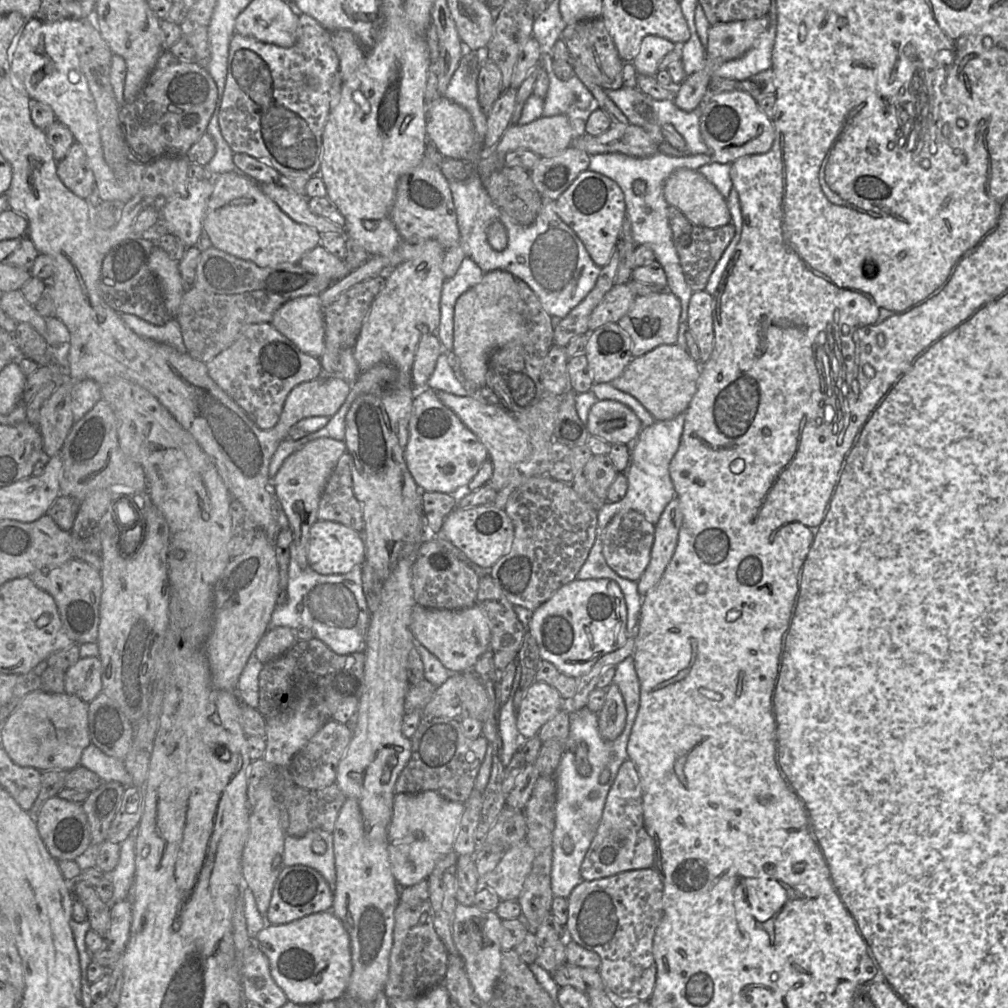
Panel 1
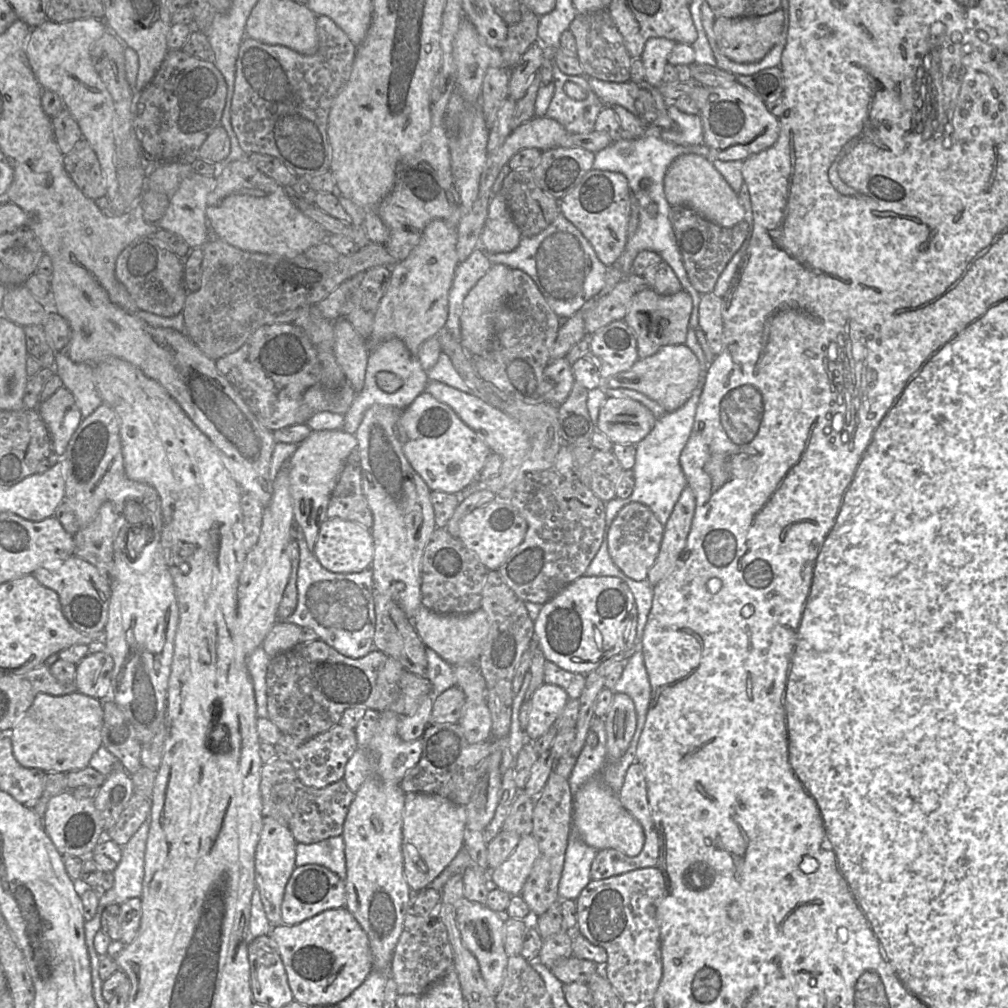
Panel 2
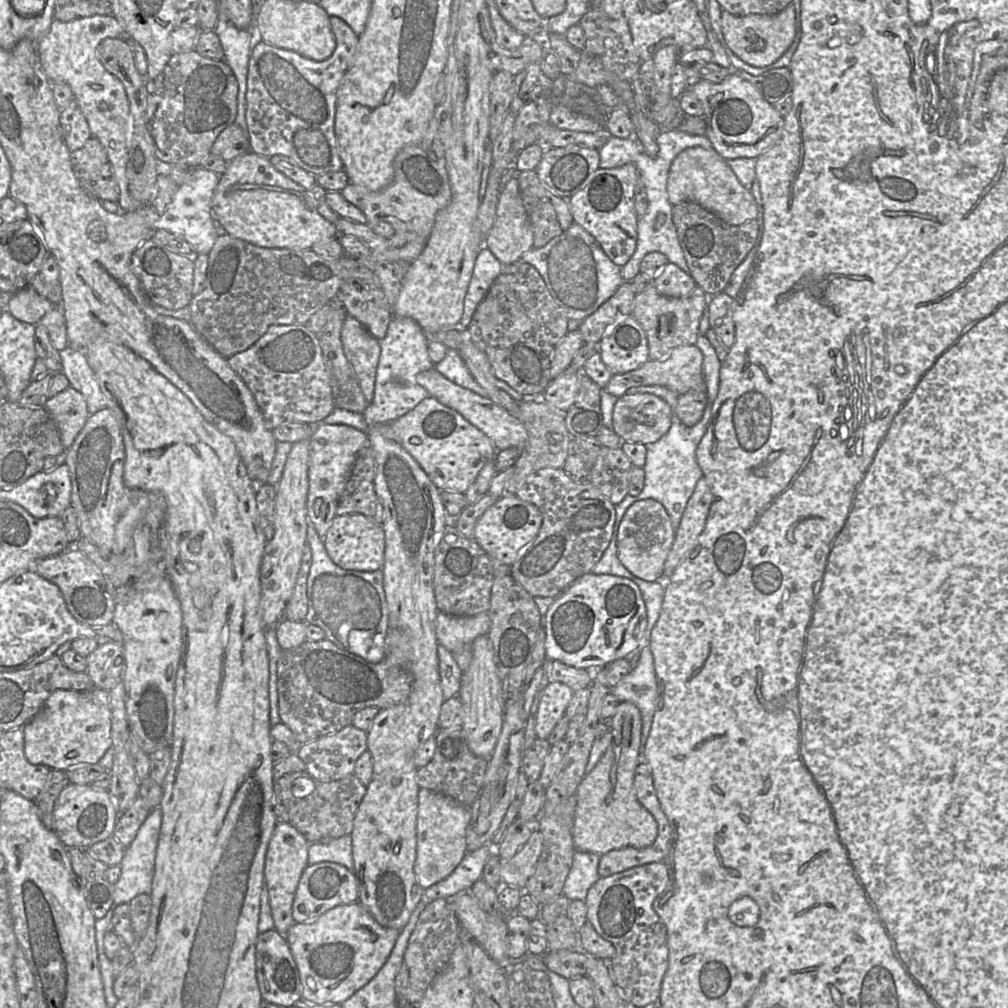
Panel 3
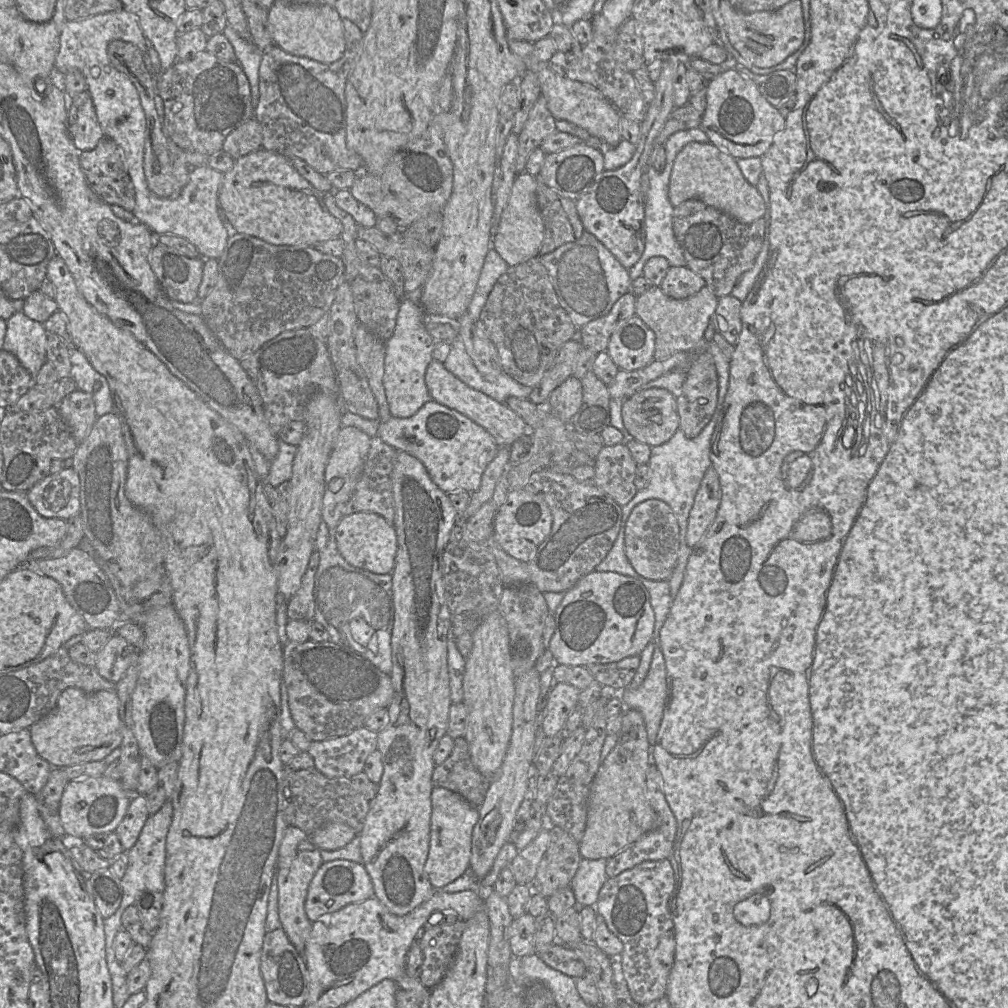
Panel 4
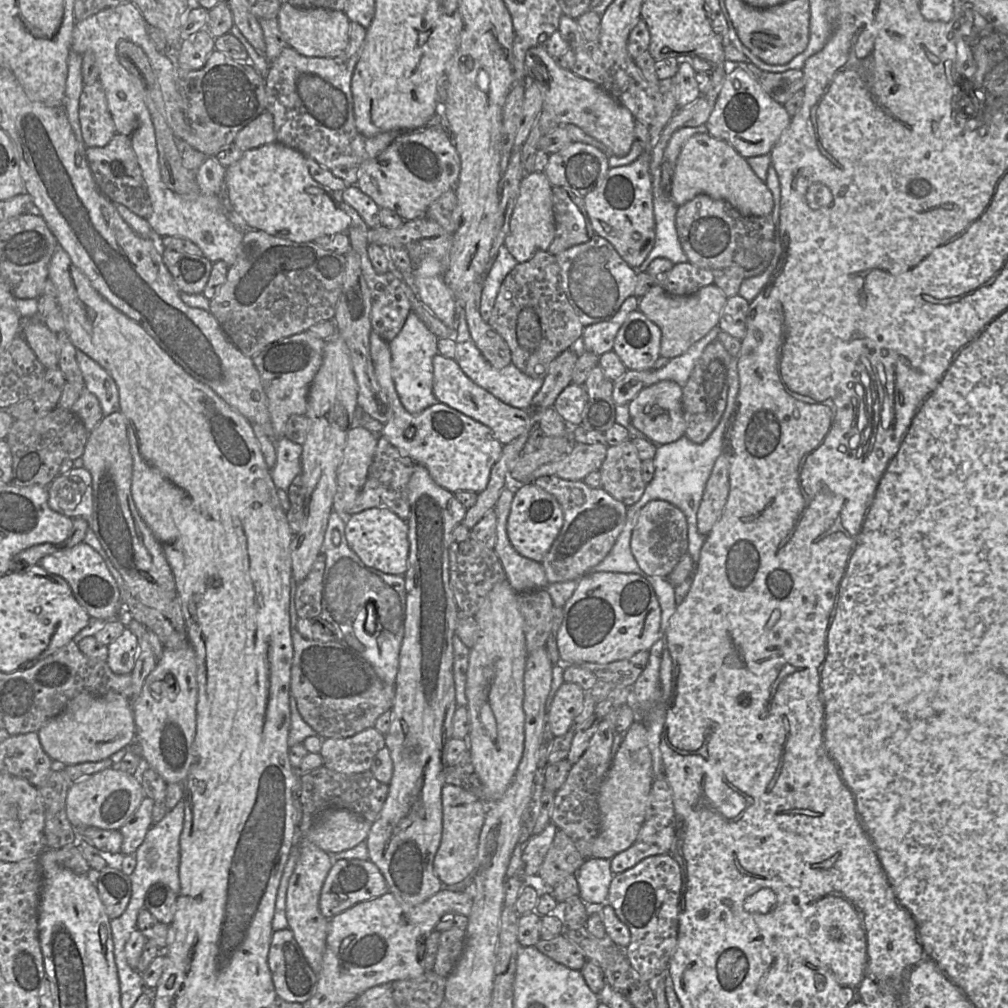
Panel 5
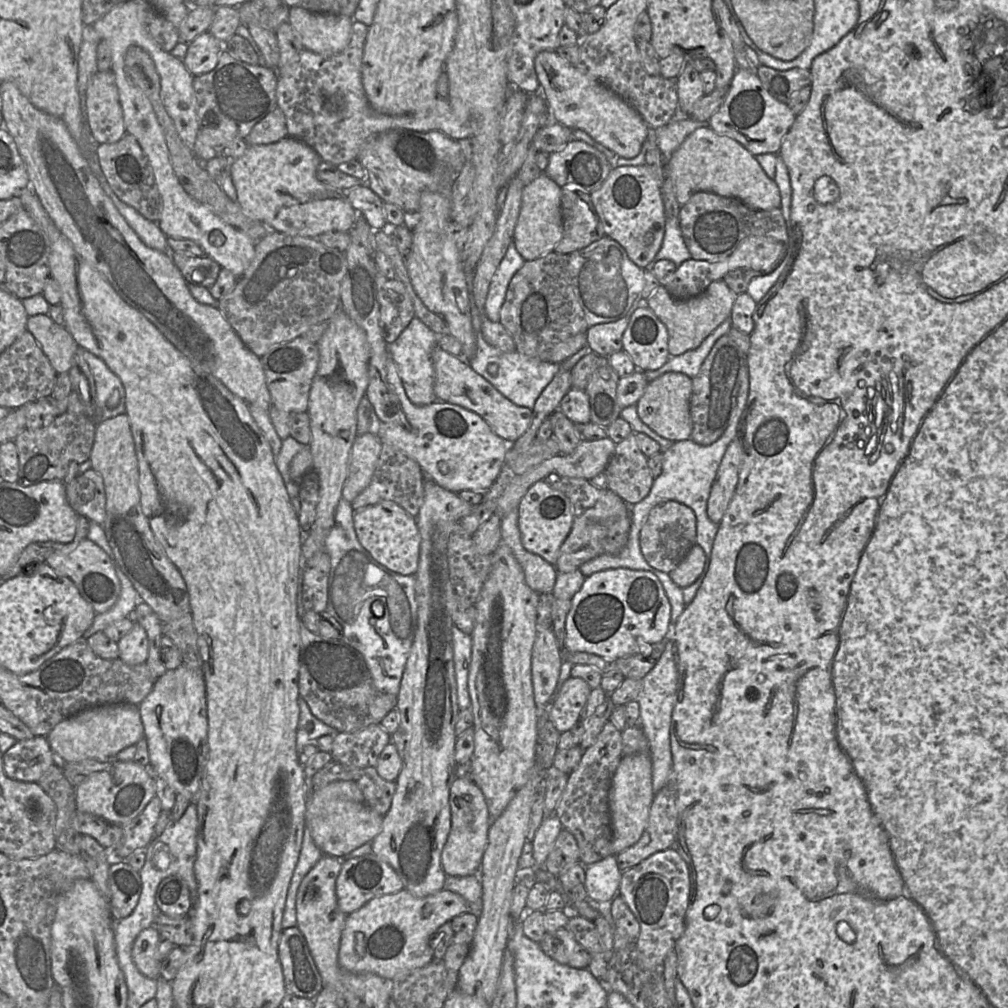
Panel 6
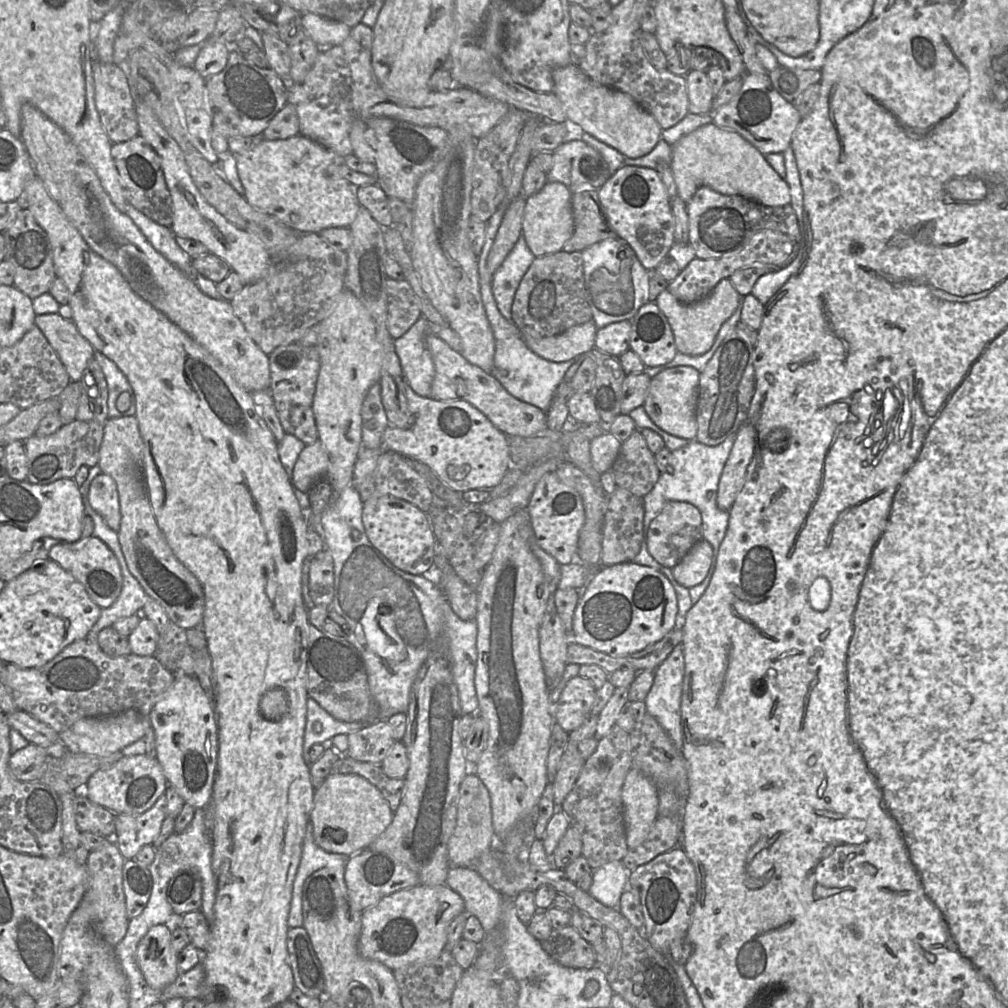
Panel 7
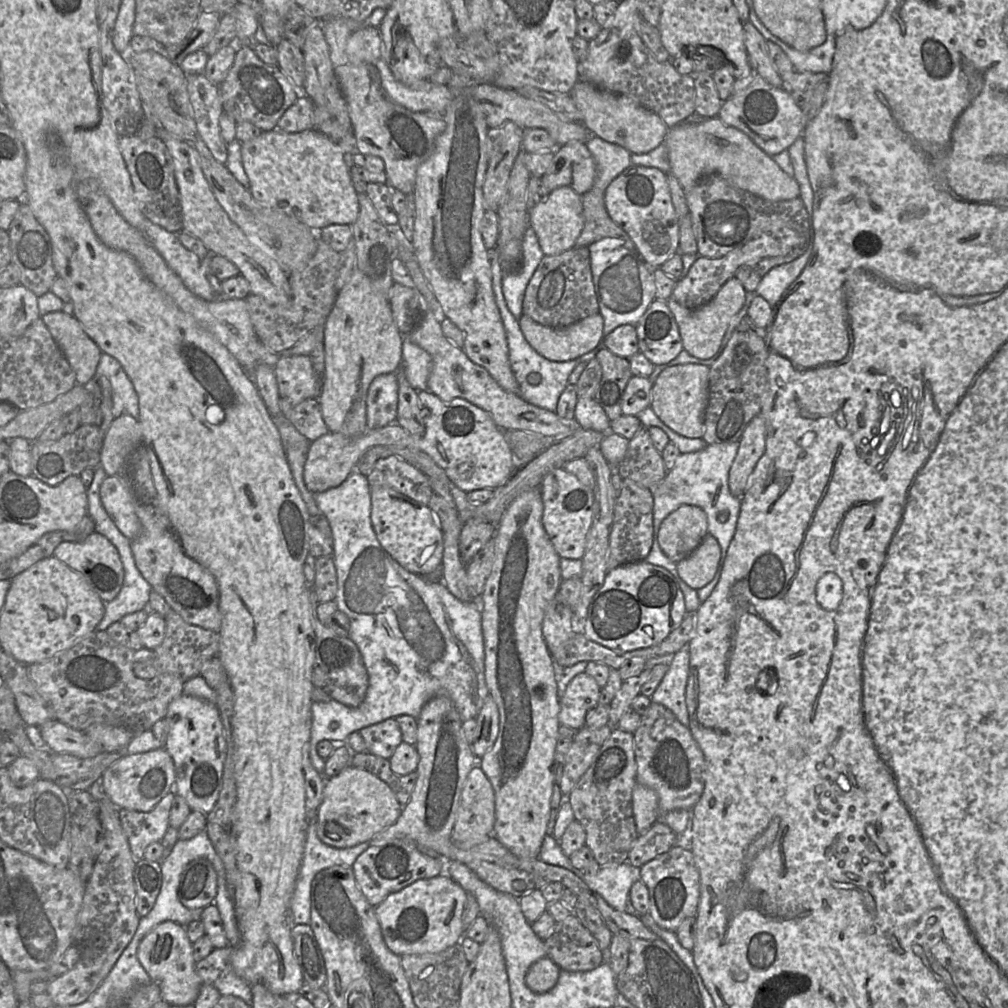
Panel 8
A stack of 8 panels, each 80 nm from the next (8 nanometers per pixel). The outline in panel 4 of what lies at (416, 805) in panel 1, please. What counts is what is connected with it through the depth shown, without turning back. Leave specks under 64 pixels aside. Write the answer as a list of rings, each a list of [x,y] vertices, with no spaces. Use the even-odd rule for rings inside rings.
[[[434,787],[431,792],[431,820],[429,852],[425,873],[435,889],[441,889],[470,870],[472,832],[479,819],[478,808],[459,794],[443,787]]]

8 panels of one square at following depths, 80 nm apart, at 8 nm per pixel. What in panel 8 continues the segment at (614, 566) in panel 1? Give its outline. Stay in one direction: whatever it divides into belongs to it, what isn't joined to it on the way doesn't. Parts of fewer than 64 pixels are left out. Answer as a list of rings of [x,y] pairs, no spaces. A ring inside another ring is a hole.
[[[682,505],[660,524],[657,542],[673,562],[690,555],[708,533],[706,513],[695,505]]]

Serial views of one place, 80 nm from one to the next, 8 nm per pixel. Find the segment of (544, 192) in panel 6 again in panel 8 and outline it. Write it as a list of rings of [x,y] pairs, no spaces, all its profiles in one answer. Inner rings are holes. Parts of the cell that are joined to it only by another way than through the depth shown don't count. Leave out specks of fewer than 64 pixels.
[[[569,187],[551,191],[545,201],[529,210],[529,227],[535,231],[544,256],[557,255],[575,247],[584,227],[581,195]]]

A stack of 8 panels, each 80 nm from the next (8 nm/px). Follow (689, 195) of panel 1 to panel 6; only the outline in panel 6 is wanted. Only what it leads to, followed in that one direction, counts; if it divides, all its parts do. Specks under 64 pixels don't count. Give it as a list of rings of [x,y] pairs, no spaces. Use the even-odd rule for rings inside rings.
[[[709,126],[695,130],[683,141],[667,164],[667,175],[673,181],[681,206],[700,191],[736,198],[756,210],[771,210],[781,206],[777,184],[767,176],[755,156],[734,139],[716,133]]]

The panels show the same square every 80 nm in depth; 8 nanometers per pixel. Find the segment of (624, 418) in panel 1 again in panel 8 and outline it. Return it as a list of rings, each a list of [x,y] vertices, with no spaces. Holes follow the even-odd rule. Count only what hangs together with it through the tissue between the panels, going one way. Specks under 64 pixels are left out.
[[[694,363],[670,366],[653,383],[649,407],[666,426],[684,437],[703,437],[709,396],[709,371],[708,366]]]

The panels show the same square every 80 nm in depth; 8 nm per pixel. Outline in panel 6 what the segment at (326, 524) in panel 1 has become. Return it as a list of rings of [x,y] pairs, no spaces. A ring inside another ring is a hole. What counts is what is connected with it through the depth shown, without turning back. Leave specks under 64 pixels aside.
[[[381,501],[355,512],[354,530],[359,543],[389,570],[405,576],[415,575],[421,537],[416,518],[393,501]]]

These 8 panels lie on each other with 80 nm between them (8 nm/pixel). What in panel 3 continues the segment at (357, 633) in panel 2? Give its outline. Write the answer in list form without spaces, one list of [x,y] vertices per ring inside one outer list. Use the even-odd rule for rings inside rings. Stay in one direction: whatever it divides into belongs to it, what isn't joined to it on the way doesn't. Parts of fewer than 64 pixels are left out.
[[[312,525],[307,531],[312,562],[307,578],[308,612],[304,624],[320,627],[325,639],[368,662],[380,663],[387,657],[386,633],[389,607],[381,570],[361,572],[345,570],[335,564],[325,549],[323,538]]]

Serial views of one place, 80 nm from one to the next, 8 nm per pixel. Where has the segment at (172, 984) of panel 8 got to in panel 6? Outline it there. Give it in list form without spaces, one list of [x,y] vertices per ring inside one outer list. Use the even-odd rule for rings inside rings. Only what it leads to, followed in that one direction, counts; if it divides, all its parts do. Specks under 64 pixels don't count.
[[[151,926],[140,932],[132,947],[132,959],[138,970],[153,980],[158,980],[162,972],[164,958],[158,953],[160,941],[160,933]]]

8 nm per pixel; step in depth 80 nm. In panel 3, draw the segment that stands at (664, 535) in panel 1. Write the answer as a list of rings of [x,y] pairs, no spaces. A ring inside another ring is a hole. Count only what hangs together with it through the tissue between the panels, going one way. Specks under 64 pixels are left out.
[[[702,476],[696,484],[680,524],[675,530],[673,545],[664,564],[663,577],[670,576],[696,544],[705,528],[712,502],[711,489]]]

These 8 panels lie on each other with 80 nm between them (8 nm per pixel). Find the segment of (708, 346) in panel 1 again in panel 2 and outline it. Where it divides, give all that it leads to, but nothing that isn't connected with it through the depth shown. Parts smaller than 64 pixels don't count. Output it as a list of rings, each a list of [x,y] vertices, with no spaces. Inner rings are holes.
[[[713,292],[701,295],[698,305],[699,328],[704,332],[713,354],[718,355],[723,344],[722,297]]]

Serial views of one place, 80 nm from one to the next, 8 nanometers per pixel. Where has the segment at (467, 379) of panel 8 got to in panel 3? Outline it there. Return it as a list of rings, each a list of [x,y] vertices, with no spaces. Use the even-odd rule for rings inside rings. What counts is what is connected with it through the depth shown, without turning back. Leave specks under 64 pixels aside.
[[[434,367],[419,373],[417,382],[426,389],[430,396],[437,399],[441,404],[457,411],[467,421],[486,434],[498,451],[510,447],[516,447],[520,450],[526,449],[528,432],[523,423],[488,397],[483,397],[450,381]]]

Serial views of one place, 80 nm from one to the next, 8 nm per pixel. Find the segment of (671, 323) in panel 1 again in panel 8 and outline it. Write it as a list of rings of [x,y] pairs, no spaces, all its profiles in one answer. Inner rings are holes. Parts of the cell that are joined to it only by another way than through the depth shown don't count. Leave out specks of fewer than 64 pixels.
[[[732,277],[723,284],[710,302],[699,308],[688,309],[680,305],[672,297],[667,299],[667,306],[673,313],[679,327],[683,350],[700,359],[708,359],[715,355],[720,348],[729,322],[743,307],[746,293],[747,291],[742,283],[737,278]]]

